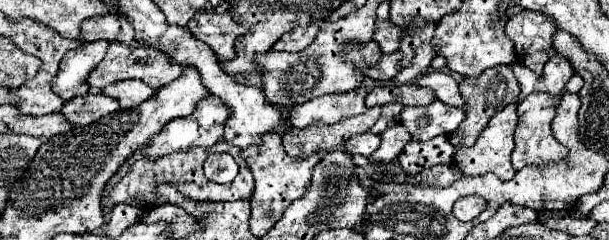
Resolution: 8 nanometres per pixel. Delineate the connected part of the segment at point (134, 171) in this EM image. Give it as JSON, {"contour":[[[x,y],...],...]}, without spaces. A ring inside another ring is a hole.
{"contour":[[[220,138],[212,148],[192,148],[186,152],[172,152],[162,158],[142,158],[138,162],[134,162],[128,176],[124,176],[120,180],[120,184],[116,184],[114,190],[110,192],[110,202],[112,204],[124,202],[124,204],[134,204],[140,210],[150,210],[156,204],[162,204],[162,202],[156,202],[156,196],[154,196],[156,186],[160,186],[162,182],[170,182],[170,184],[182,188],[182,192],[194,200],[248,200],[254,192],[254,178],[250,174],[250,168],[246,166],[244,158],[240,156],[240,148],[226,142],[224,138]],[[214,152],[228,152],[240,166],[238,178],[234,178],[230,184],[216,184],[216,182],[206,180],[206,176],[202,172],[202,164]]]}

